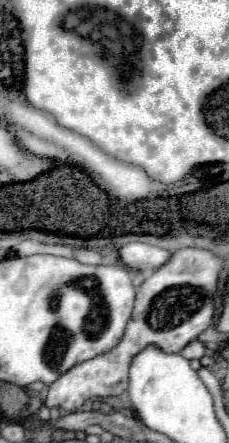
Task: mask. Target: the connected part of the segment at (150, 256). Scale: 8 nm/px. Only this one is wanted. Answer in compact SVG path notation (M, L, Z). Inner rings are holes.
M125 244L117 250L117 256L131 270L155 270L167 262L171 252L151 244Z

